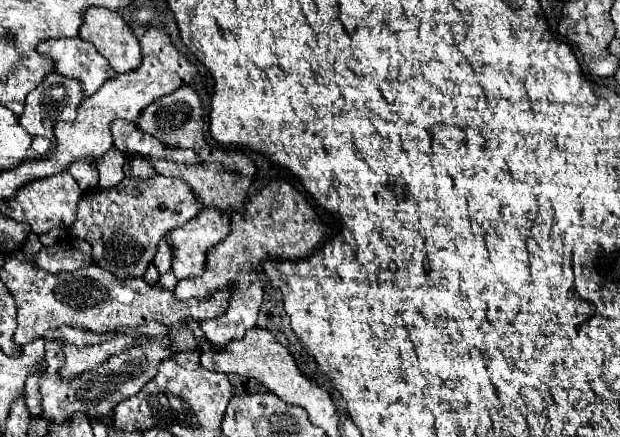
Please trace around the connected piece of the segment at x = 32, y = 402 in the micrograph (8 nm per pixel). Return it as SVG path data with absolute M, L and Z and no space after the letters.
M32 374L26 380L26 406L30 410L32 420L40 420L42 418L42 414L40 414L40 396L36 394L36 374Z

